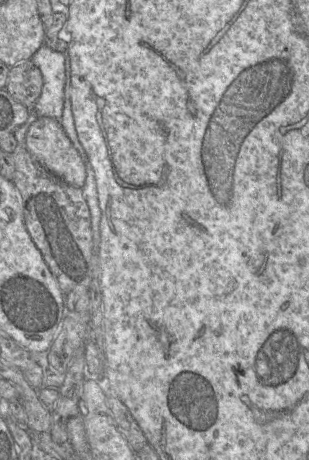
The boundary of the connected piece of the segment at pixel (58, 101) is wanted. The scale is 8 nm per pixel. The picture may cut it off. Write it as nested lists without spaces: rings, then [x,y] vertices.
[[[43,44],[30,59],[43,77],[42,92],[33,105],[39,117],[60,120],[63,115],[65,89],[65,55]]]

